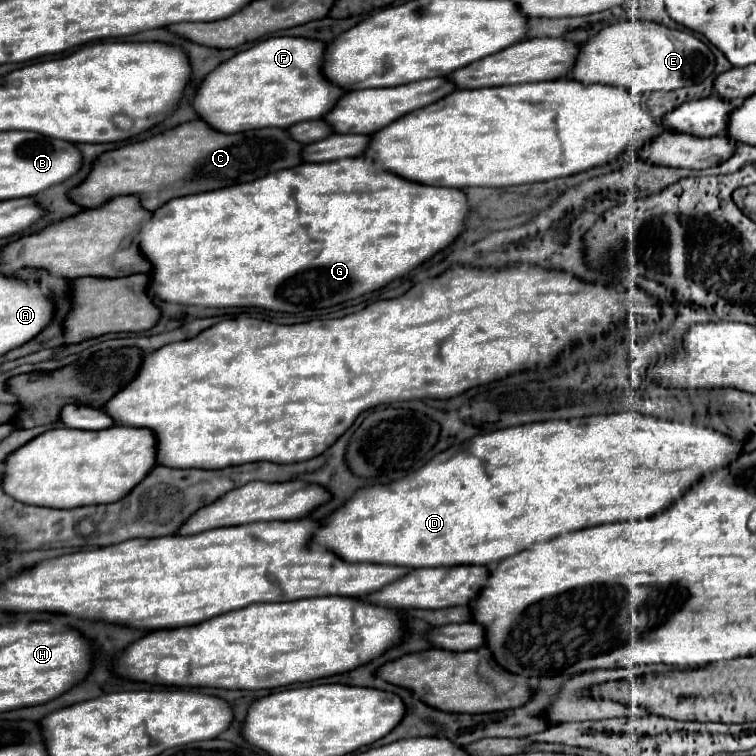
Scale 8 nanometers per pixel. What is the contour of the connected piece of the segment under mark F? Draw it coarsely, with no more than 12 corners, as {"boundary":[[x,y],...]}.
{"boundary":[[268,38],[206,76],[220,132],[324,118],[322,40]]}

